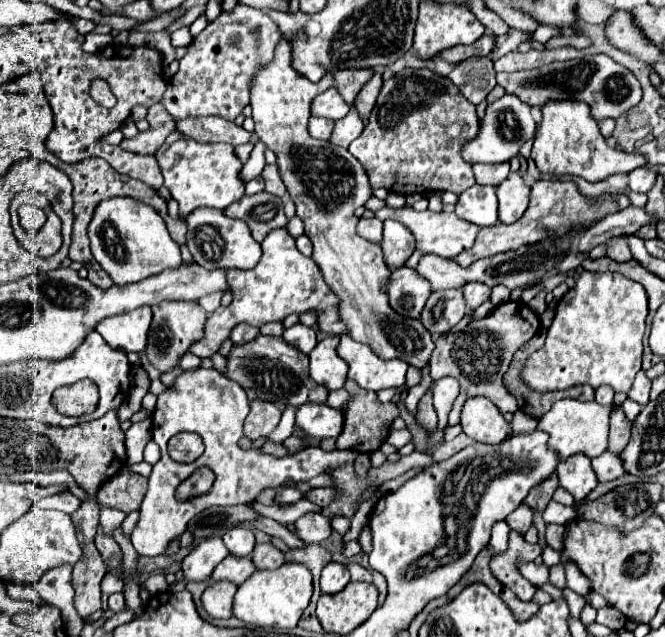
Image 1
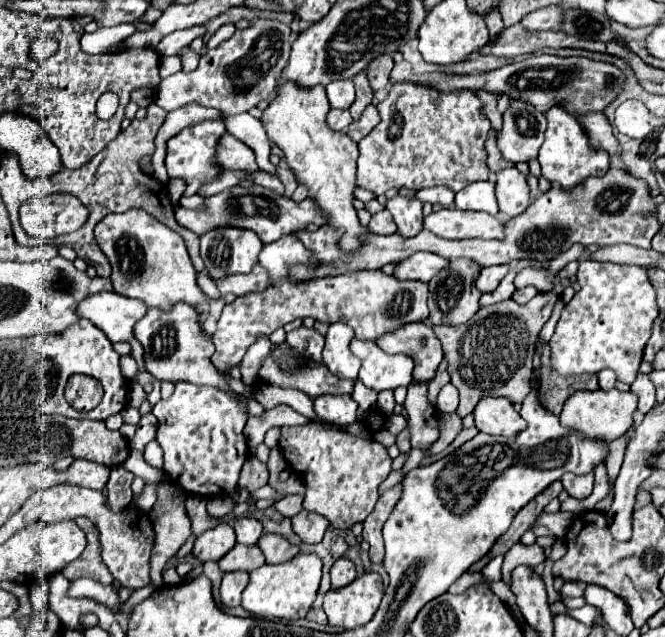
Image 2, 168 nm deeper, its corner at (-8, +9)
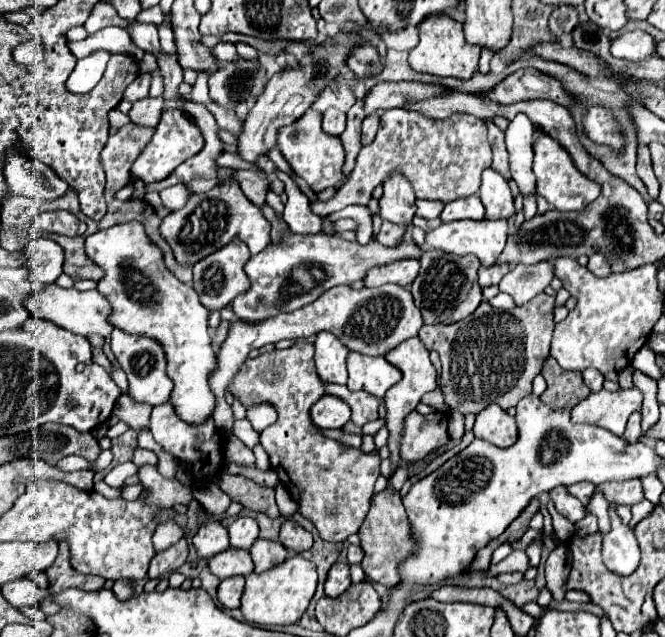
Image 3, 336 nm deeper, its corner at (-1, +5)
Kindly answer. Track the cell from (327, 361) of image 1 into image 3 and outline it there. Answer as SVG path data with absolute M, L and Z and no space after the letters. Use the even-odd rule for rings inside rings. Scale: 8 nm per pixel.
M321 331L315 339L315 363L317 363L317 375L323 383L347 383L347 361L349 349L333 337L333 333Z

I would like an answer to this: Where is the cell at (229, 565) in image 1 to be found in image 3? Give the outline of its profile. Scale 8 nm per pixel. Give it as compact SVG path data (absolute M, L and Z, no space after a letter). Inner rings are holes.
M229 547L227 551L209 559L209 571L219 579L235 577L235 575L249 575L253 571L253 561L249 551L241 551Z

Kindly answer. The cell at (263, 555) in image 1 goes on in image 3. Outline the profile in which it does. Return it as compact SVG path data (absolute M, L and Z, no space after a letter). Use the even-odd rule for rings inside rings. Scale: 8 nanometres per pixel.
M257 539L253 547L249 549L253 563L255 563L255 573L263 573L279 563L285 561L287 549L279 545L279 541L267 541L267 539Z

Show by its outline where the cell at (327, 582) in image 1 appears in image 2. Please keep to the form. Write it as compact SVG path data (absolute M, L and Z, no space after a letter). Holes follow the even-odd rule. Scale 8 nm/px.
M340 557L330 569L330 577L332 577L332 587L336 589L346 587L356 579L356 565L348 557Z

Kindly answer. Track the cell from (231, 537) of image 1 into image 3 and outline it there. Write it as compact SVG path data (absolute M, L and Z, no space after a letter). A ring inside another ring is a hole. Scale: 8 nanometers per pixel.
M237 517L229 525L229 539L231 545L237 549L249 549L257 537L259 537L259 527L253 517Z

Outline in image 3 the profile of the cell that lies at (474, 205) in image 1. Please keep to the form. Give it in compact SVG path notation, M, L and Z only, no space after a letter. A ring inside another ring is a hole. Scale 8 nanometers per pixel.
M465 197L465 199L457 199L453 203L447 203L443 213L439 215L443 223L451 223L451 221L459 221L459 219L483 219L485 217L485 209L479 201L479 197Z

